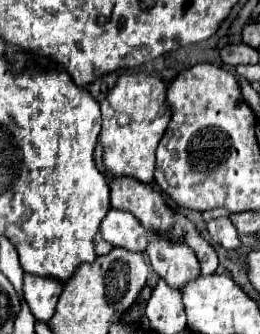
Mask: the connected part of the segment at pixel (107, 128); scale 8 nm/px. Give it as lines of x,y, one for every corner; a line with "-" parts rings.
154,72
122,74
110,94
102,100
102,132
98,142
104,150
104,164
114,178
132,176
144,184
154,180
156,148
166,132
172,110
166,104
166,82

